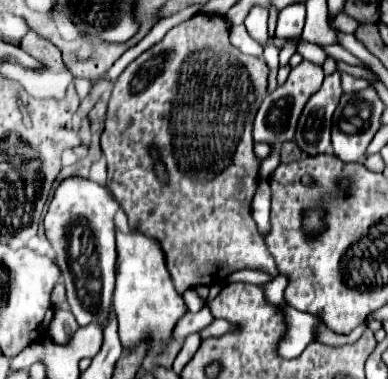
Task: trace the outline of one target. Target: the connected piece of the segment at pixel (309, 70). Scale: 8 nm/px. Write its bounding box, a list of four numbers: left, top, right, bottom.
[254,61,324,141]

